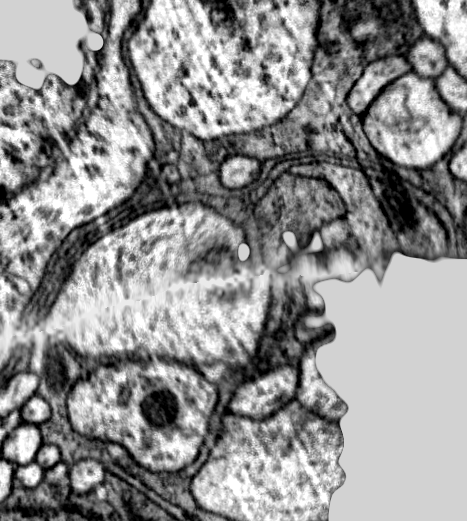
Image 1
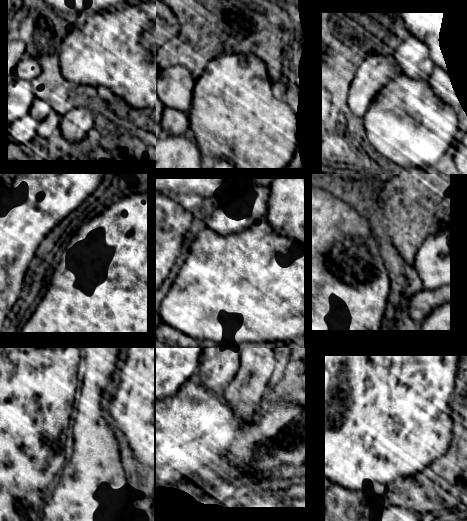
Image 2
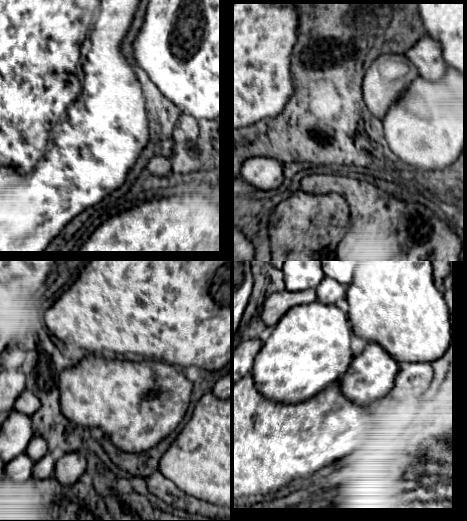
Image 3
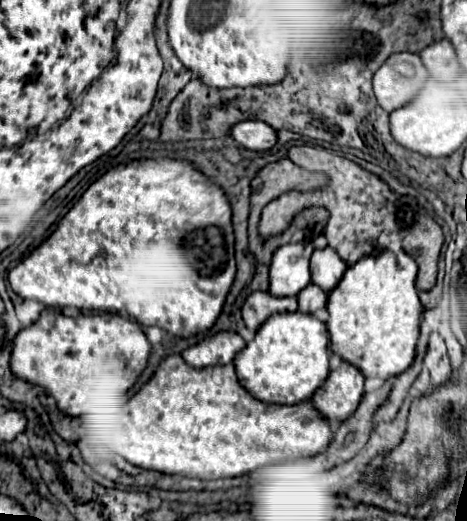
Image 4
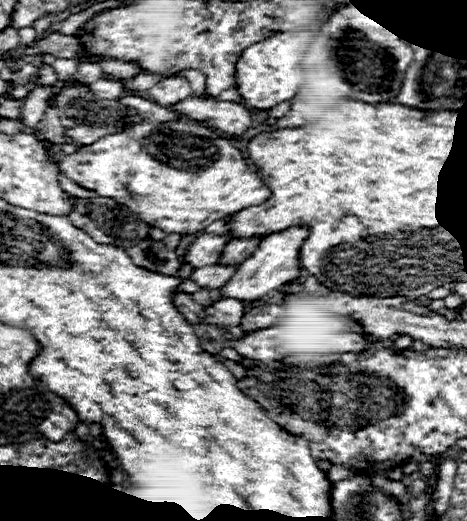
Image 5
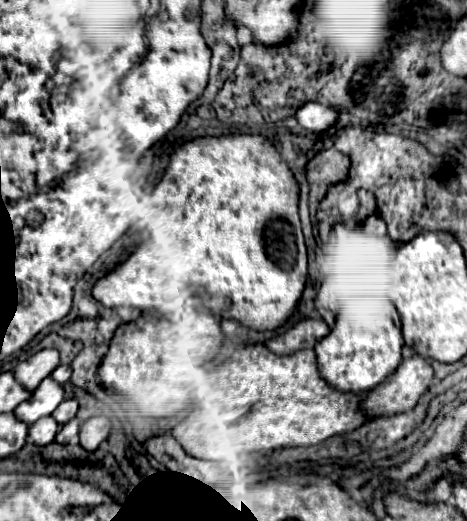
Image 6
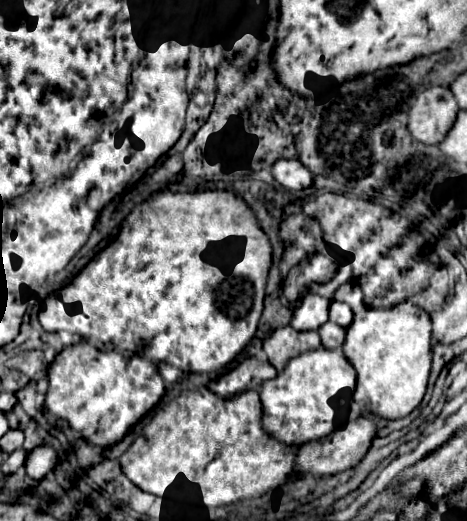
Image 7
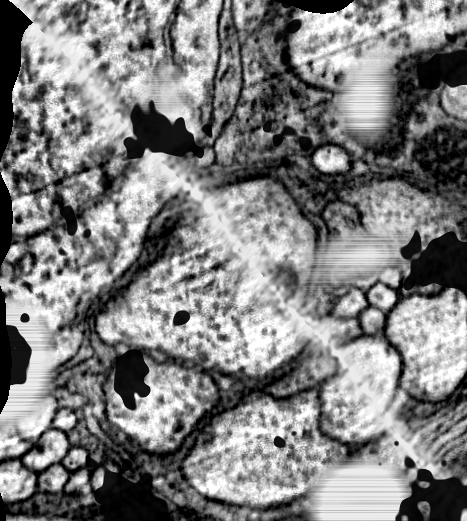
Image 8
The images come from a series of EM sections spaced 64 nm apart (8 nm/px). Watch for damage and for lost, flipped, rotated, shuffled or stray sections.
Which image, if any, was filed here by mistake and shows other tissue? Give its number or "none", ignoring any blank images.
5

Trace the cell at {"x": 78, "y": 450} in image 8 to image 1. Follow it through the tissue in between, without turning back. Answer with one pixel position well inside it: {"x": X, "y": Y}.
{"x": 49, "y": 454}

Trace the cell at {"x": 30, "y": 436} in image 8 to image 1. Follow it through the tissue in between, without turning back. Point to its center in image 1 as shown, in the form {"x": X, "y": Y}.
{"x": 21, "y": 387}

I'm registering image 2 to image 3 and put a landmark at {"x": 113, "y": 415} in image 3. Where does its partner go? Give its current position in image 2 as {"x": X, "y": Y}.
{"x": 115, "y": 68}

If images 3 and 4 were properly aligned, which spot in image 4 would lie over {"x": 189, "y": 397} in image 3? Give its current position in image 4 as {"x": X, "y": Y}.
{"x": 150, "y": 360}

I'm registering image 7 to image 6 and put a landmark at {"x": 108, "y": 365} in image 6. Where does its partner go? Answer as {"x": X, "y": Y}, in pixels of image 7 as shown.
{"x": 52, "y": 395}

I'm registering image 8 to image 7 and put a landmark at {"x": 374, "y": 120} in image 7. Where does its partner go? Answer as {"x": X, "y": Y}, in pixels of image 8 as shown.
{"x": 402, "y": 100}

